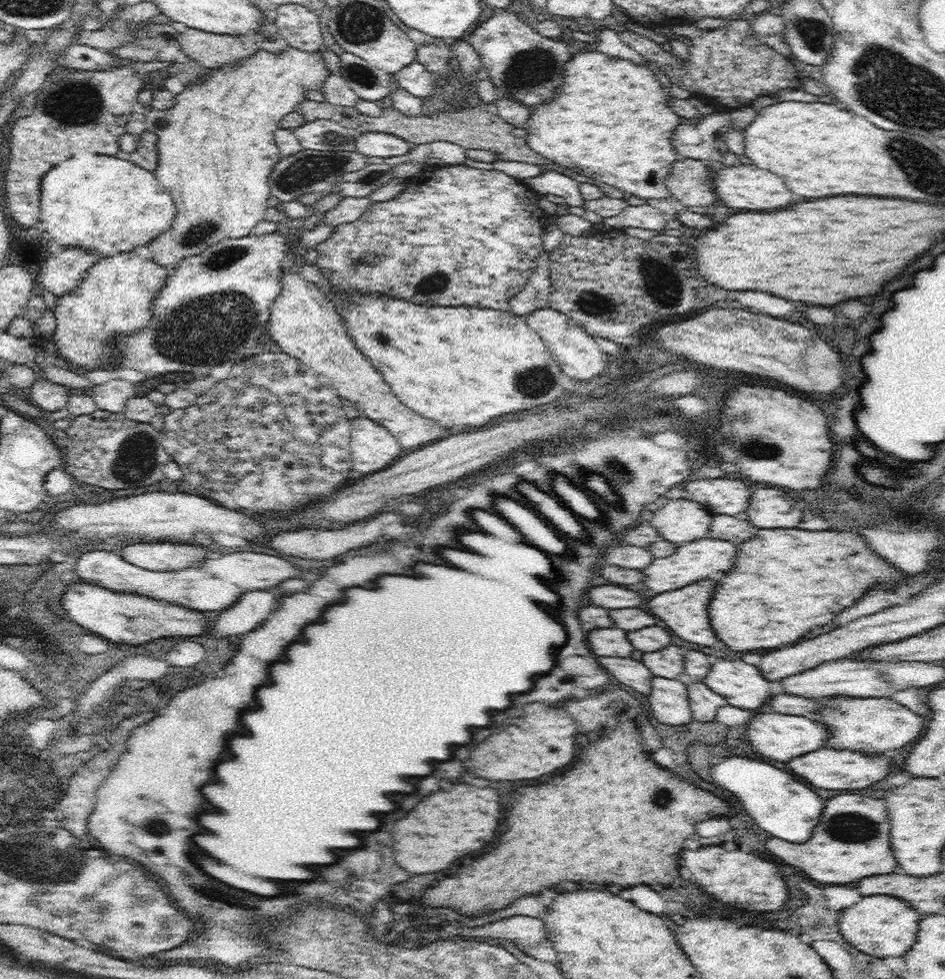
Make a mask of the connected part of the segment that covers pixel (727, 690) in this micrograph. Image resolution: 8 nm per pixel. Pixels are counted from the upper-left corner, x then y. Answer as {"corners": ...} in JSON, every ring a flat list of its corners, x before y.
{"corners":[[718,660,703,683,723,696,730,706,752,712,768,703,772,696,772,682,768,682,756,666,744,664,742,660]]}

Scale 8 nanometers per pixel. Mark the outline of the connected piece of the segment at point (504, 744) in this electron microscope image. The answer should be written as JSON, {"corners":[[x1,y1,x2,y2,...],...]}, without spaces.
{"corners":[[534,704,524,708,524,716,516,718,516,726,490,736,484,746,472,752,472,770,478,778,488,780,534,780,550,774,570,762,576,756,578,727,572,715,564,708,548,708,546,704]]}

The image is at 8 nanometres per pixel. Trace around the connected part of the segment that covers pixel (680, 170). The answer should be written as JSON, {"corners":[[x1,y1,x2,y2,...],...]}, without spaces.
{"corners":[[677,160,665,178,665,185,671,196,692,209,698,210,696,206,710,206,719,202,707,162,703,160]]}

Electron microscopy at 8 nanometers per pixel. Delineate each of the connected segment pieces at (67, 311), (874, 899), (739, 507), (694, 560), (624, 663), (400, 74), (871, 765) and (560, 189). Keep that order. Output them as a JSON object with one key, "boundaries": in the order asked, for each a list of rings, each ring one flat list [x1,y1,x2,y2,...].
{"boundaries":[[[120,252,110,258,101,257,88,270,84,280,80,280,78,288,62,296,58,296,57,306,53,310,55,314,56,328,53,335,55,351,62,361,75,368,78,373,90,372,102,369,114,358,114,347,117,339,135,334,136,330,142,330,148,326,148,320,152,318,152,300,158,290,166,284,166,278,171,271,156,264,152,259,143,260,134,252]],[[874,894,874,896,864,896,850,908,840,911,838,926,839,933,850,947,874,958,888,958,905,956,912,948,916,942,921,918,922,914,915,908,910,908,907,902,887,894]],[[729,478,696,479,688,482,684,491,690,494,690,500,706,508,712,515,743,515,748,508,750,490,740,480]],[[708,536,689,543,678,544,677,549,670,556,655,558,648,568,642,570,644,586,652,590,654,594,660,594,660,592,682,588,702,578,718,576,718,572,728,572,732,568,734,554,736,554,736,546,732,544,732,541]],[[598,658,600,664,616,676,616,680,624,686,630,686,632,690,640,694,649,695,653,674,642,662,630,660,630,658]],[[418,61,411,62,408,66,404,66,398,72,393,74,400,88,408,93,426,98,434,92,437,86,442,86,446,82,444,79,436,79,432,72,428,72,423,64]],[[822,746,815,751,803,754,802,756,789,760,784,764,795,778,807,784,810,788,822,788,822,790,856,790,866,788,878,780,882,780,890,768,888,760,882,759,880,755,869,756,865,752,850,752,850,750,834,750]],[[548,170,540,172,540,174,534,176,534,178,523,179,522,182,532,190,538,192,542,197,544,197,545,194,561,196,566,200,566,204,569,207,588,205,582,193,579,191,579,183,562,173]]]}

